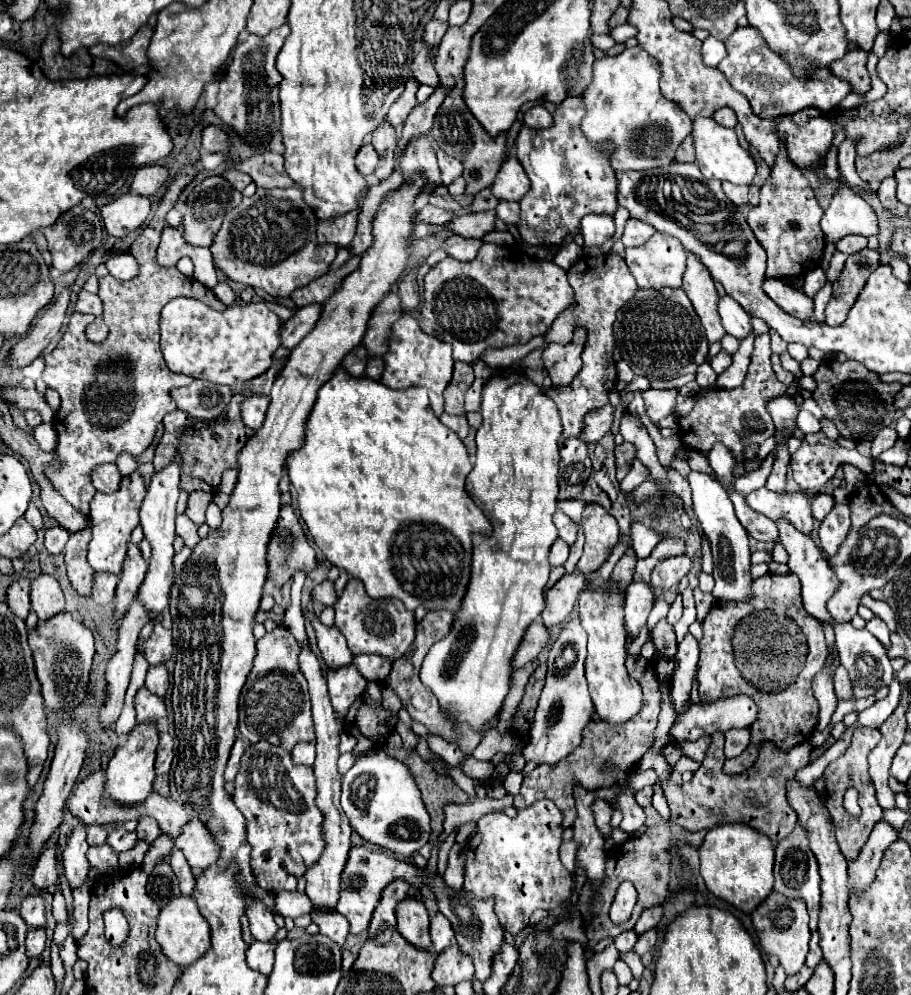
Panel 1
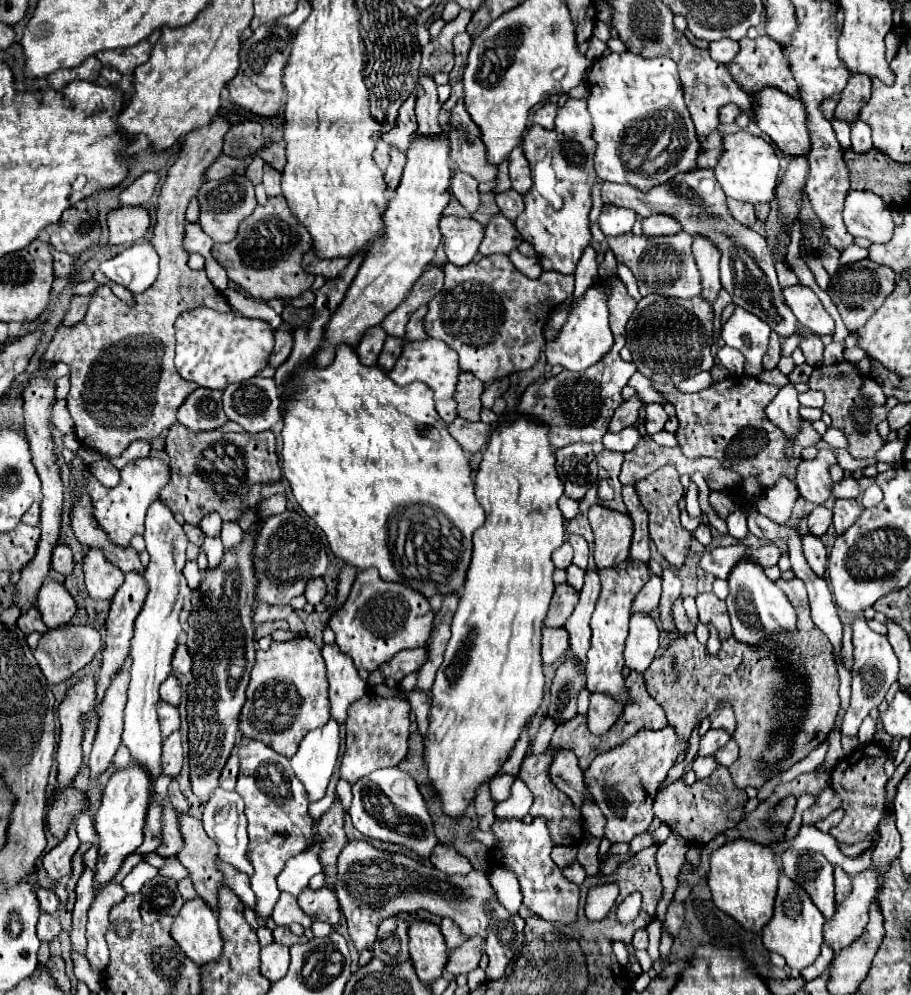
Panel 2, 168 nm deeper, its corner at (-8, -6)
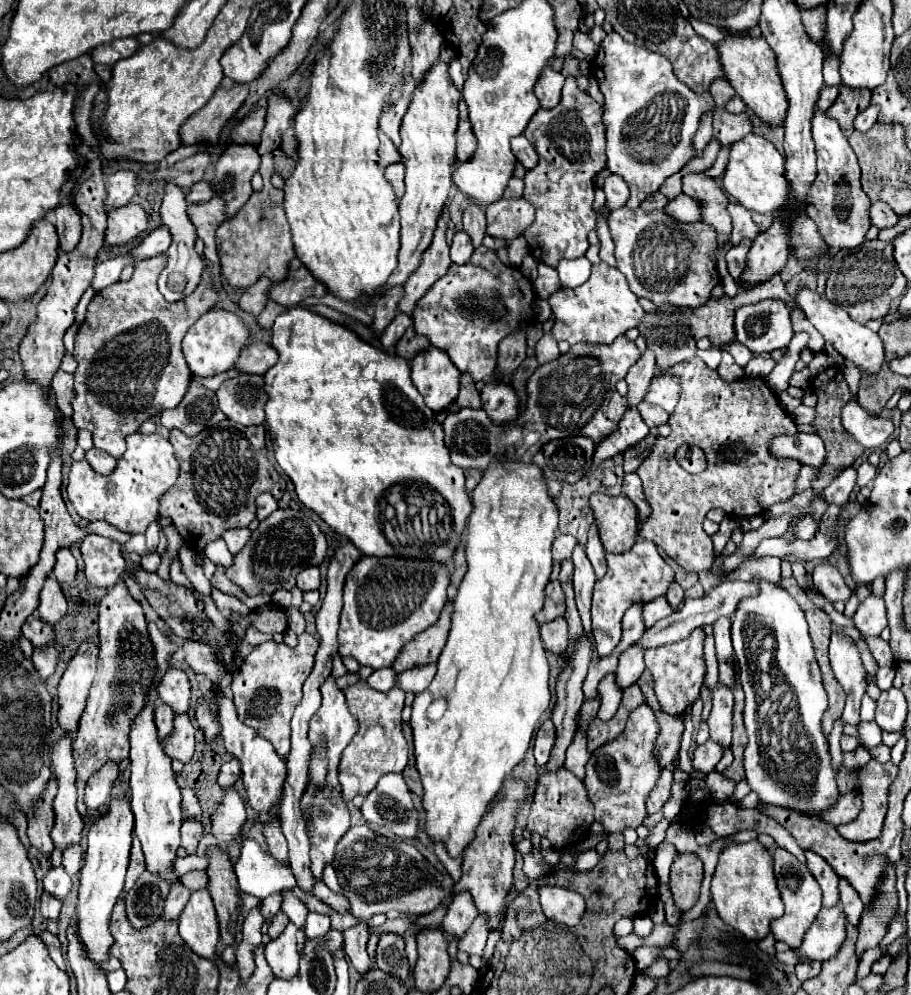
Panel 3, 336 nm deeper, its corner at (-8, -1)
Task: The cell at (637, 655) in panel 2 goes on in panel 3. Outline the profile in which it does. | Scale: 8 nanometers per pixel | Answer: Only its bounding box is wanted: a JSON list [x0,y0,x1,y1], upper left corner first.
[616,645,644,689]

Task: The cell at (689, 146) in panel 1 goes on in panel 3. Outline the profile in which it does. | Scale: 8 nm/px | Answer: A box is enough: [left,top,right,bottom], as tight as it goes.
[714,109,752,145]

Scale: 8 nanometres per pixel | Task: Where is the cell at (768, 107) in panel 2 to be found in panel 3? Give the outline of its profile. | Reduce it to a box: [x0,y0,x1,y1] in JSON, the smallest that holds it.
[716,31,788,125]

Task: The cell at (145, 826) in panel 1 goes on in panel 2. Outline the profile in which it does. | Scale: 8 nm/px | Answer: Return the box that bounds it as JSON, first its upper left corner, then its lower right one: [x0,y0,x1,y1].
[156,806,182,856]

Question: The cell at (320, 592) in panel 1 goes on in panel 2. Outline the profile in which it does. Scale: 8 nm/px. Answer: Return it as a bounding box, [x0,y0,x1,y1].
[304,578,326,604]

